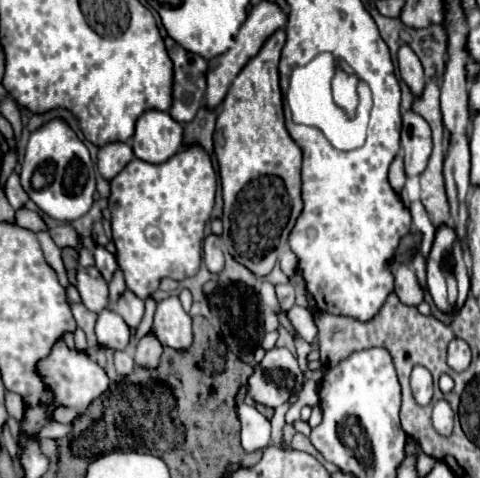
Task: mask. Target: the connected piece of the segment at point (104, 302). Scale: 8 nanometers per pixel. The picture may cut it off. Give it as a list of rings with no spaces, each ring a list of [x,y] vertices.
[[[80,267],[76,279],[76,289],[80,291],[82,303],[90,311],[100,313],[108,307],[108,283],[104,277],[100,277],[100,271],[96,267]]]

